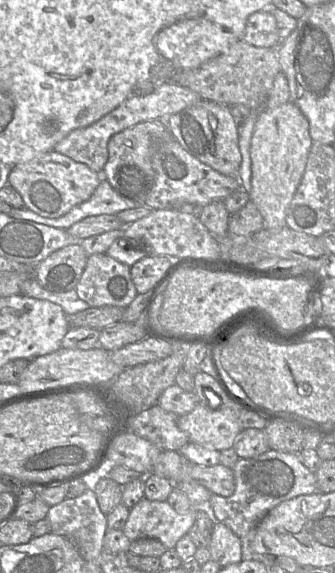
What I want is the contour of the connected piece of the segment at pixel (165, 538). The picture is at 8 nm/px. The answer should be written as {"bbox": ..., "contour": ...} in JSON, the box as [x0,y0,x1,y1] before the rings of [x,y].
{"bbox":[123,497,197,549],"contour":[[[143,497],[130,509],[123,532],[130,540],[152,538],[159,540],[166,549],[174,549],[177,542],[188,535],[196,520],[197,509],[177,513],[167,501]]]}

